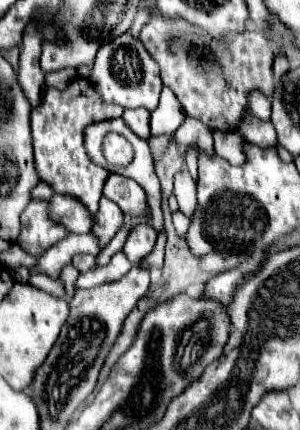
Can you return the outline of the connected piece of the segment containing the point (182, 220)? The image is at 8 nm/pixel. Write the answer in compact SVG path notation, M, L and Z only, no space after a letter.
M176 210L176 212L172 212L172 222L174 222L174 228L176 228L178 236L184 240L184 236L190 228L190 218L182 210Z

